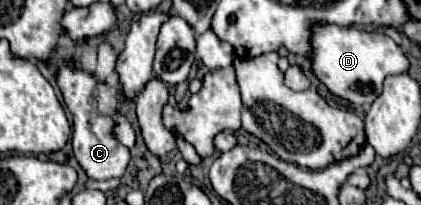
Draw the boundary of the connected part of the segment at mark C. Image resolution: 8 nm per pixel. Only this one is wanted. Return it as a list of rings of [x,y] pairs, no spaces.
[[[67,63],[59,69],[57,85],[73,115],[73,153],[81,169],[93,181],[121,177],[129,163],[129,149],[123,147],[111,133],[115,127],[111,113],[119,109],[119,91],[111,89],[107,83],[99,83],[93,75],[87,75]]]

